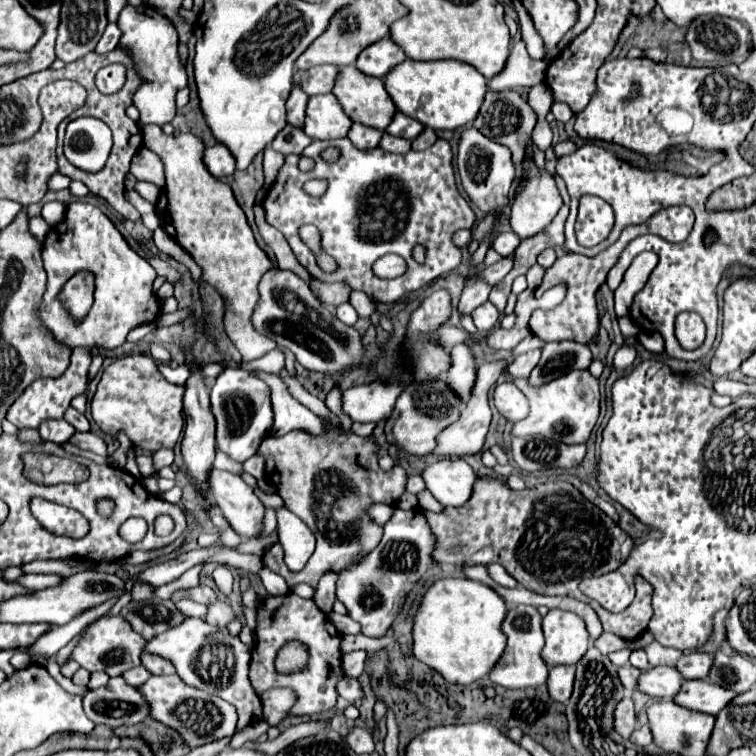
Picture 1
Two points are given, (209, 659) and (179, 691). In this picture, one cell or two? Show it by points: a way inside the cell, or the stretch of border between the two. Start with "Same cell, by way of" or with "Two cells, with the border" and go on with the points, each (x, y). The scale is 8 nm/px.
Two cells, with the border (176, 672), (188, 685), (196, 686), (198, 689), (203, 689), (209, 694), (217, 695), (228, 701), (229, 704), (234, 705), (238, 714), (238, 730)

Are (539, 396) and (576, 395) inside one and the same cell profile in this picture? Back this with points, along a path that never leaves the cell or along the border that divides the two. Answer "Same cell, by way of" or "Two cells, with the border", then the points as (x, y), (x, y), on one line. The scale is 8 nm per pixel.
Same cell, by way of (557, 397)

